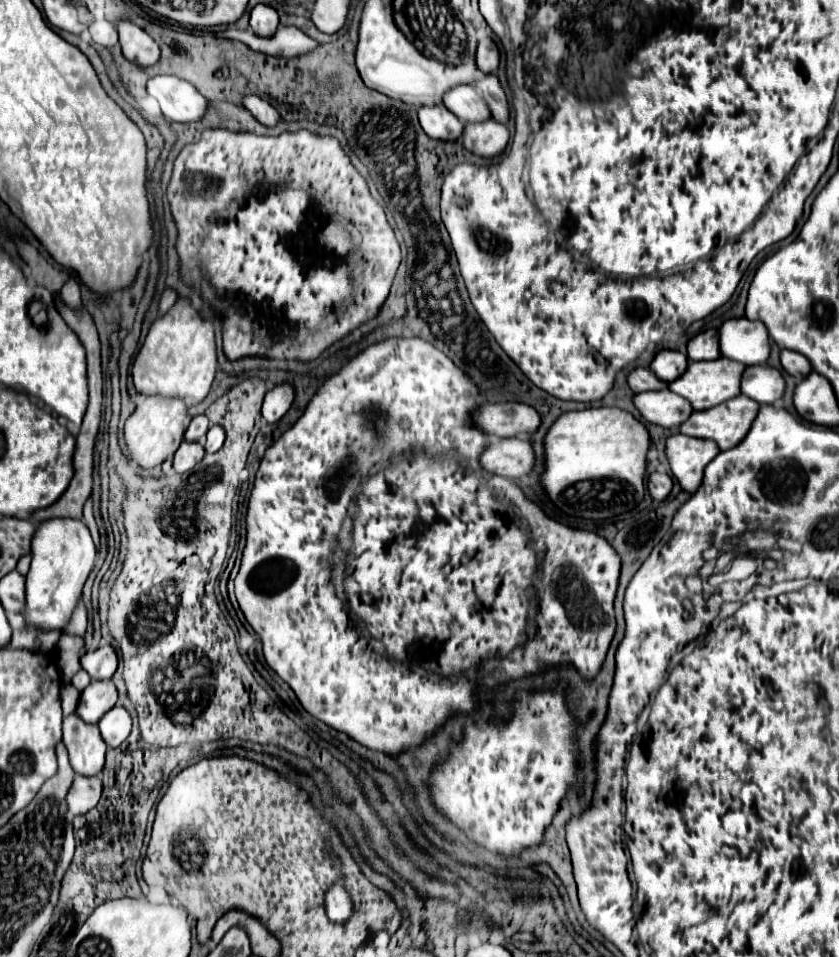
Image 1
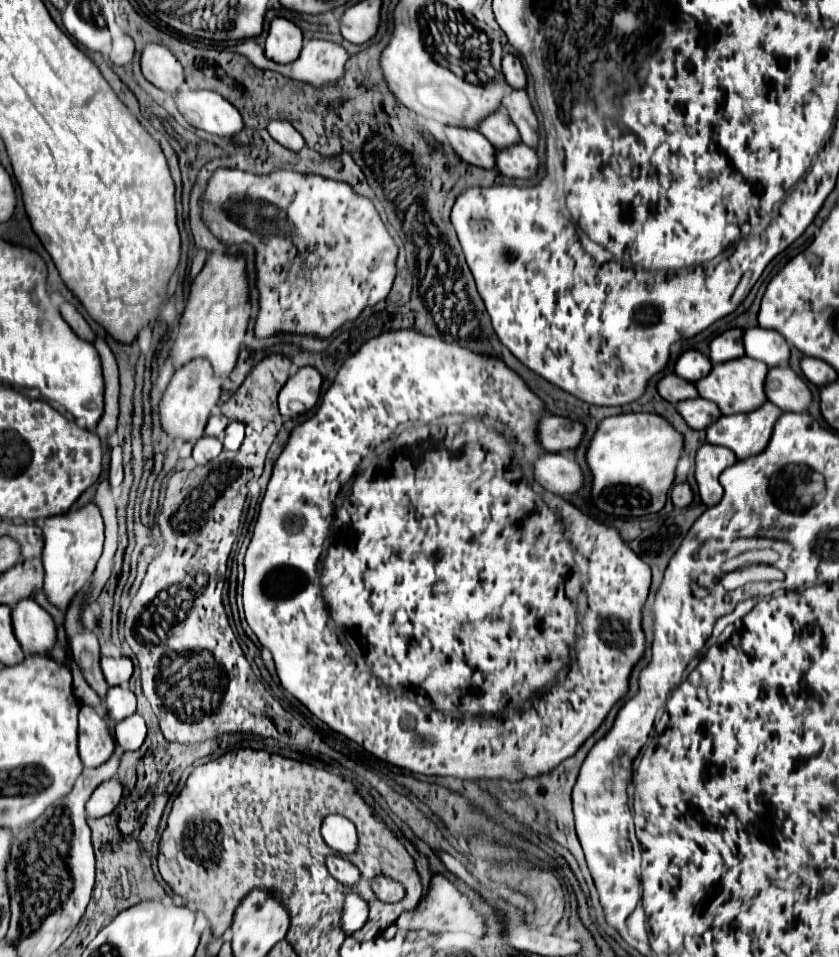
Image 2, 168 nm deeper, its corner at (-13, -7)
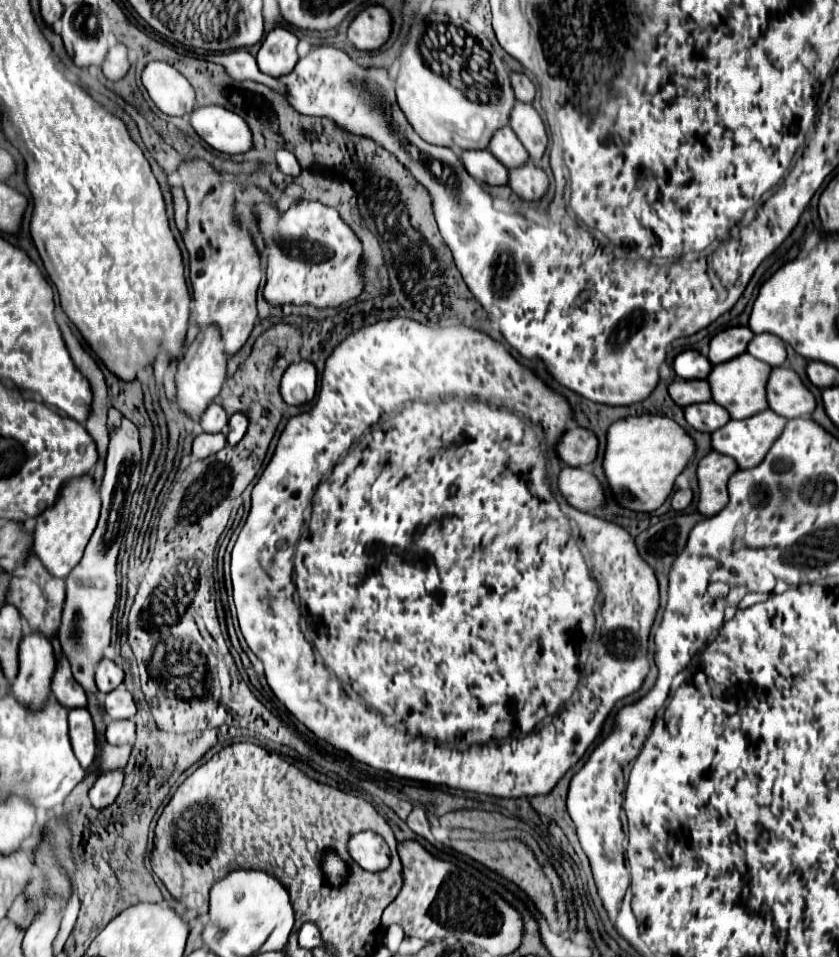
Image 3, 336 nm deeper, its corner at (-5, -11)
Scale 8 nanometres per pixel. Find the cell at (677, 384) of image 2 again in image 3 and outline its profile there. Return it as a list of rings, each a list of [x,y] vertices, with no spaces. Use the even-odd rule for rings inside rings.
[[[674,379],[674,383],[668,387],[670,397],[680,405],[692,405],[692,403],[700,403],[700,401],[710,401],[712,393],[708,391],[708,381],[684,381],[684,379]]]

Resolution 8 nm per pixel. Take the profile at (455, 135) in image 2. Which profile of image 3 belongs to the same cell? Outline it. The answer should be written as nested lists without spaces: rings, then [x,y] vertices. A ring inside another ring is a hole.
[[[464,151],[462,161],[474,179],[498,187],[508,185],[508,169],[490,151]]]

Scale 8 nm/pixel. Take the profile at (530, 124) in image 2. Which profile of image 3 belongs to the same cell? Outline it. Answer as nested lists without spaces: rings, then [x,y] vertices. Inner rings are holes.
[[[518,101],[510,115],[510,127],[514,129],[526,151],[530,153],[530,159],[534,163],[540,163],[548,147],[548,135],[538,111],[532,105]]]

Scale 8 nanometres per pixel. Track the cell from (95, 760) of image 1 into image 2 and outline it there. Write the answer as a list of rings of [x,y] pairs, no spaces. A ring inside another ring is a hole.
[[[88,705],[80,709],[78,751],[84,767],[88,769],[104,765],[104,761],[108,761],[114,753],[114,739],[110,735],[104,715]]]

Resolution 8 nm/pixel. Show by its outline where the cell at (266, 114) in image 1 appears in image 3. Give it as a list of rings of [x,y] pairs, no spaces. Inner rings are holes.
[[[278,151],[276,153],[276,163],[278,163],[278,167],[280,167],[280,171],[284,173],[284,175],[300,175],[300,165],[298,165],[298,161],[296,161],[296,157],[290,153],[290,151]]]

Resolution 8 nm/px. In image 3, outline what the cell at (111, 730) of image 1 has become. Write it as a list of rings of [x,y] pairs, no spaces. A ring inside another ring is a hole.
[[[126,719],[126,721],[110,721],[106,727],[106,741],[110,745],[126,745],[126,743],[134,743],[136,737],[136,725],[134,721]]]

